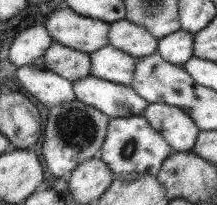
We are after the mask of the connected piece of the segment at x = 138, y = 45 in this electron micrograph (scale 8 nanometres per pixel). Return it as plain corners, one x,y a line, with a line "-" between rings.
126,19
109,23
107,32
108,43
135,60
155,52
158,39
149,32

